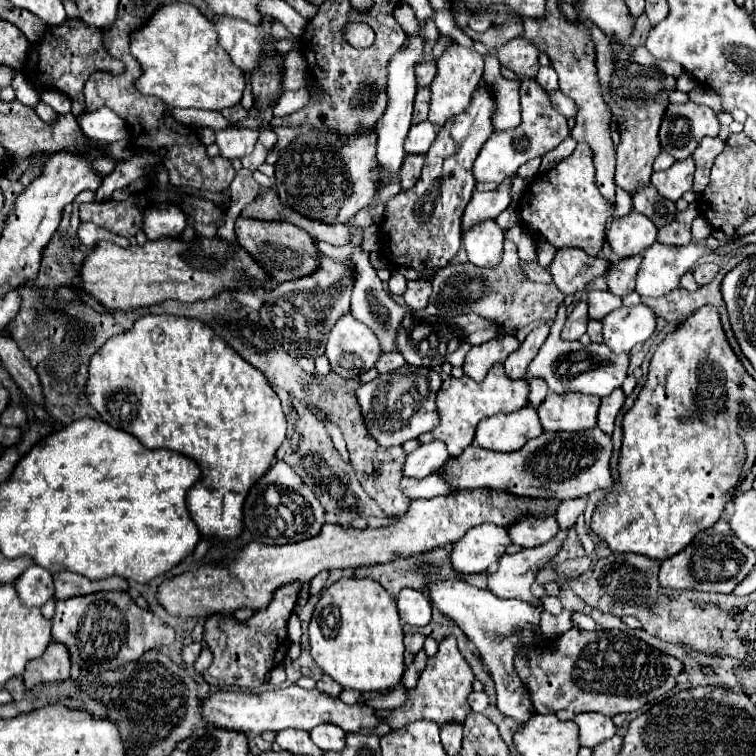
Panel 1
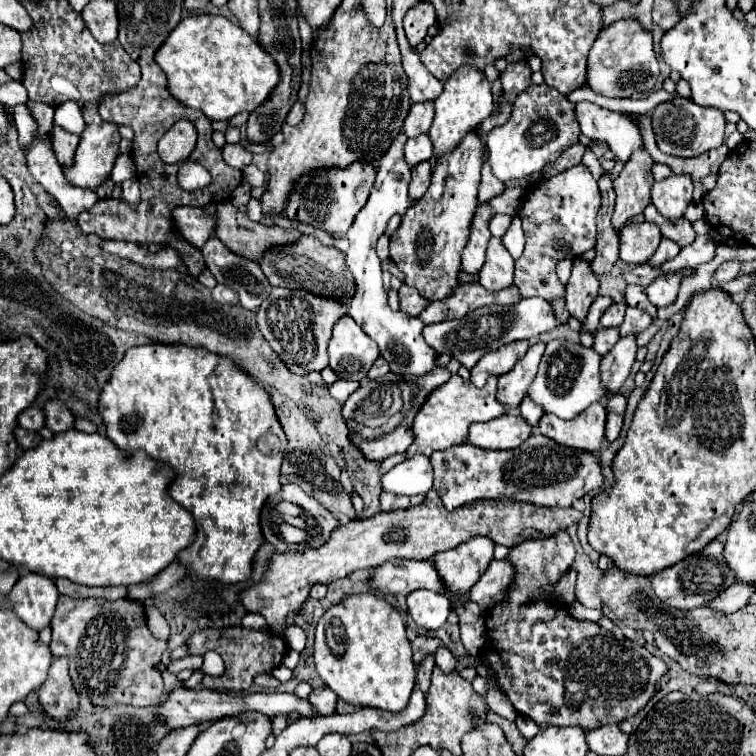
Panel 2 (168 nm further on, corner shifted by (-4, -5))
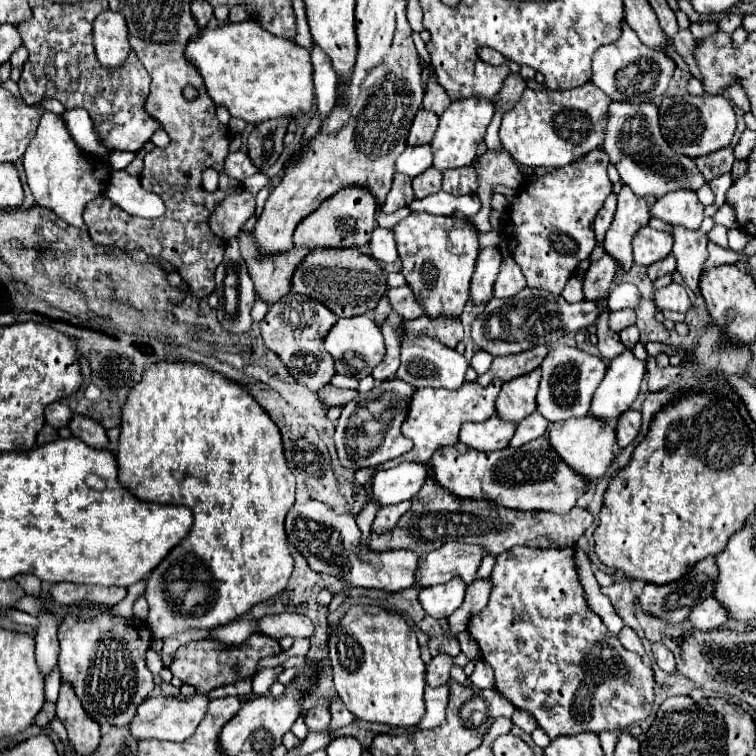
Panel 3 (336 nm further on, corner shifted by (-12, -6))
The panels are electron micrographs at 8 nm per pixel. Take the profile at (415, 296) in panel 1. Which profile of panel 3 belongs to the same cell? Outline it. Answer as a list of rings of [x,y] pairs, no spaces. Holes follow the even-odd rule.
[[[408,286],[392,288],[388,290],[388,298],[392,302],[392,308],[404,316],[404,320],[414,320],[424,314],[424,308],[418,304],[414,292]]]

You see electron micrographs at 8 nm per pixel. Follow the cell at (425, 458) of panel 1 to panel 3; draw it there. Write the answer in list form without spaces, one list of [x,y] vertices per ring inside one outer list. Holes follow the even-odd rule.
[[[402,462],[394,468],[380,470],[374,476],[374,498],[380,506],[398,504],[416,496],[428,478],[428,464]]]

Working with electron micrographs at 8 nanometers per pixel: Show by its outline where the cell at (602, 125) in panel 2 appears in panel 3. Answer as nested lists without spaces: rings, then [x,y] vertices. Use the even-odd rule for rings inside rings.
[[[612,102],[606,118],[606,138],[602,148],[610,156],[610,162],[616,166],[622,182],[636,196],[664,196],[682,188],[698,190],[704,184],[704,178],[696,170],[694,160],[672,152],[672,148],[664,142],[658,126],[656,106]]]

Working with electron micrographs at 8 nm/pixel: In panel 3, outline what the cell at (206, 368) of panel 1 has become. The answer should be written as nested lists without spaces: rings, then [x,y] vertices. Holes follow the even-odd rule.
[[[158,360],[154,364],[148,364],[144,368],[142,380],[134,384],[126,396],[126,402],[122,406],[122,422],[120,422],[120,440],[118,440],[118,472],[120,472],[120,482],[124,488],[132,490],[132,494],[140,500],[146,502],[172,502],[172,504],[182,504],[188,506],[194,514],[194,524],[190,534],[164,558],[164,562],[150,574],[146,580],[146,600],[150,606],[148,612],[148,626],[152,628],[152,636],[156,638],[168,638],[174,632],[182,632],[188,628],[214,628],[228,624],[236,618],[240,618],[244,612],[248,612],[256,602],[268,600],[280,590],[284,590],[292,568],[294,560],[288,552],[288,540],[284,532],[284,518],[288,508],[294,504],[294,474],[288,468],[286,456],[284,456],[284,446],[282,446],[282,434],[274,420],[264,412],[264,408],[254,400],[252,394],[248,394],[238,382],[232,382],[230,378],[222,376],[220,372],[210,370],[206,364],[196,364],[196,362],[184,362],[184,360]]]

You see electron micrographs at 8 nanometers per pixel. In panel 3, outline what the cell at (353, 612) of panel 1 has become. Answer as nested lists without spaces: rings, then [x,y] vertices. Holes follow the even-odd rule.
[[[350,606],[340,620],[340,632],[330,632],[328,658],[334,674],[334,688],[350,712],[368,722],[382,722],[390,728],[408,730],[414,728],[424,716],[424,686],[426,686],[426,664],[420,658],[420,648],[414,630],[406,620],[380,606]]]

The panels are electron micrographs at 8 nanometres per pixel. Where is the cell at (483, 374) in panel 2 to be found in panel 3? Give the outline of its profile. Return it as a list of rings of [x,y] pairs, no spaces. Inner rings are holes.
[[[532,346],[520,354],[510,354],[510,356],[500,356],[492,360],[492,366],[486,374],[478,376],[478,384],[488,386],[490,380],[500,378],[502,382],[514,380],[526,372],[532,372],[534,368],[538,368],[542,364],[546,356],[546,346]]]

